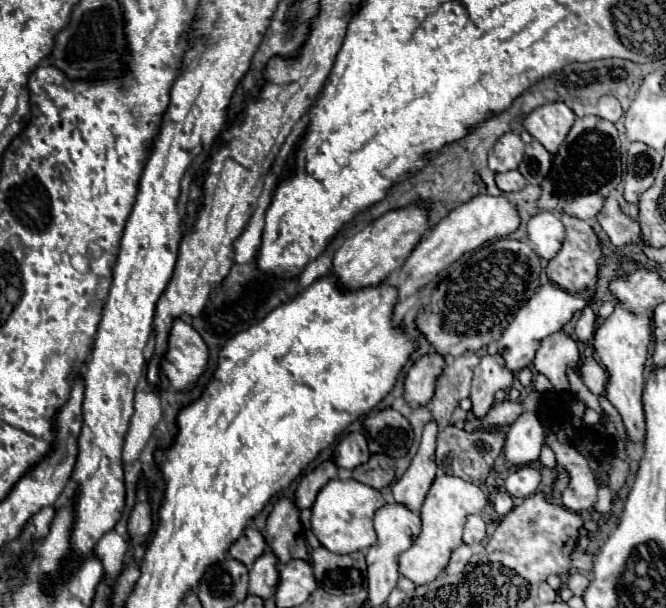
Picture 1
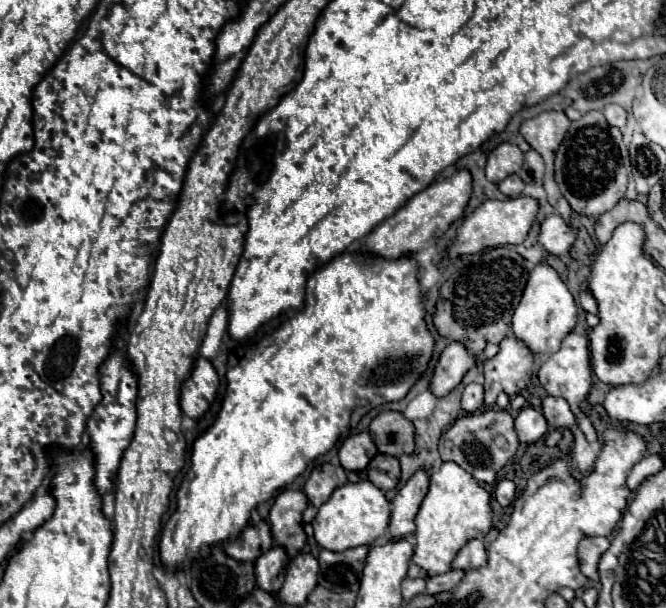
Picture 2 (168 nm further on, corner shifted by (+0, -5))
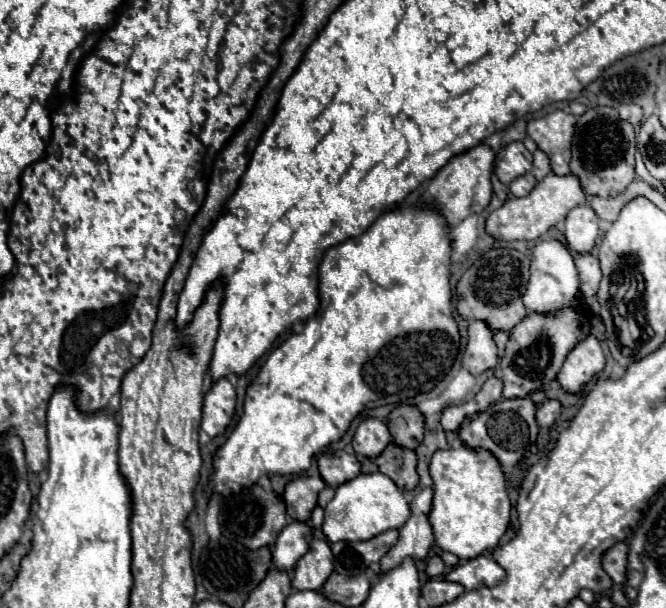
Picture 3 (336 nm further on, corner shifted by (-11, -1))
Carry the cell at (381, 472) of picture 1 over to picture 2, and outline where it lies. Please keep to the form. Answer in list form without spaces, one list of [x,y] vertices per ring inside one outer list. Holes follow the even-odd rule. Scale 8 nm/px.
[[[377,454],[363,472],[349,472],[351,482],[369,480],[383,492],[395,488],[399,482],[399,476],[401,476],[399,474],[399,460],[393,456],[385,456],[385,454]]]

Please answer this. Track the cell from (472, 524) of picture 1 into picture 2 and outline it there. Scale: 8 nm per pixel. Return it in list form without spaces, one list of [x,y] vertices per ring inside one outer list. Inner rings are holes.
[[[479,538],[469,540],[459,554],[453,560],[453,568],[463,568],[463,570],[471,570],[477,566],[483,566],[487,562],[487,554],[485,554],[485,546]]]

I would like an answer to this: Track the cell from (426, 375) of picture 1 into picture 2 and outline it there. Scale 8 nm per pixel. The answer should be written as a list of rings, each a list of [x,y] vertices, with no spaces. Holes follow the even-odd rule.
[[[449,342],[435,364],[435,372],[429,384],[431,392],[437,398],[447,396],[463,380],[471,366],[475,366],[475,358],[465,350],[465,346],[459,342]]]

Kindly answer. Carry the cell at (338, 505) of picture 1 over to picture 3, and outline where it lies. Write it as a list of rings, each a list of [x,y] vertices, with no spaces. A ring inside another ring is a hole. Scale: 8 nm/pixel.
[[[382,472],[360,474],[354,480],[348,480],[336,488],[334,498],[324,508],[322,532],[328,542],[362,542],[370,540],[390,528],[400,528],[410,516],[410,506],[402,496],[402,490],[388,480]]]

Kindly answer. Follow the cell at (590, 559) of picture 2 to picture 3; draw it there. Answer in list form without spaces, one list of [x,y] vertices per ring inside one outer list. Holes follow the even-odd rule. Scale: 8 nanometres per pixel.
[[[618,542],[602,556],[602,568],[618,586],[624,586],[626,582],[626,564],[628,564],[628,546],[624,542]]]

